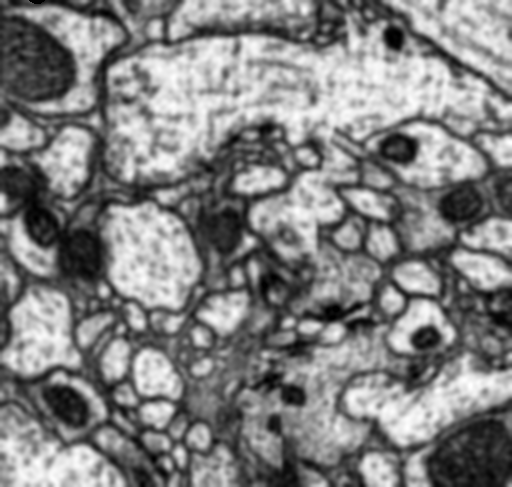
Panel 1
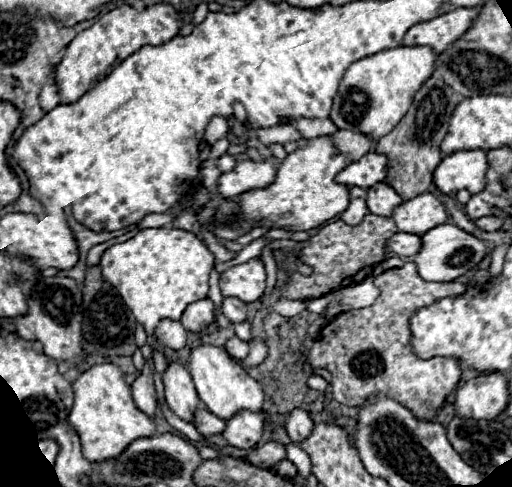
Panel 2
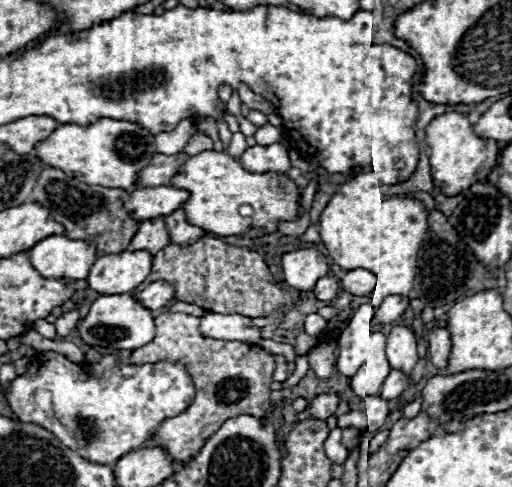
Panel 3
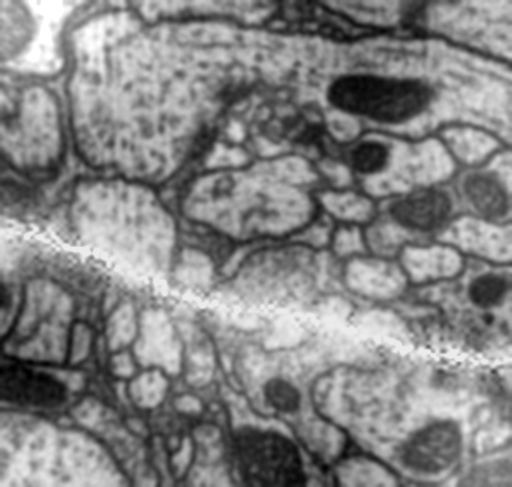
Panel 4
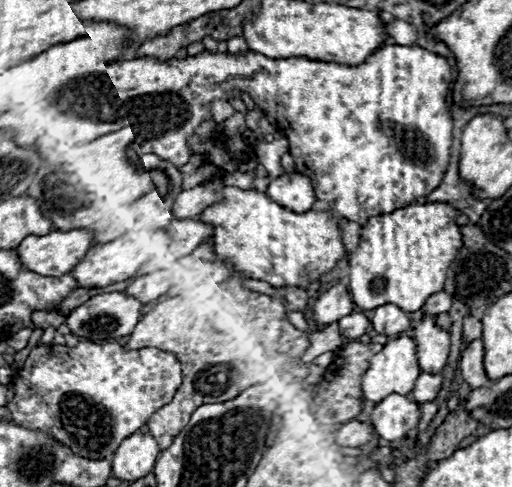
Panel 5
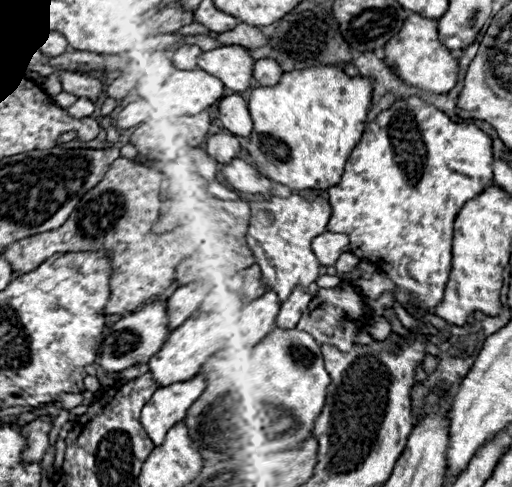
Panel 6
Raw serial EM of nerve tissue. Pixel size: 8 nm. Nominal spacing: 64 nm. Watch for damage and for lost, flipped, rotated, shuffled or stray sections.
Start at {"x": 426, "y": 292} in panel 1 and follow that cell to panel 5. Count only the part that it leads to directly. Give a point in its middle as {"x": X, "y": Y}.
{"x": 107, "y": 264}

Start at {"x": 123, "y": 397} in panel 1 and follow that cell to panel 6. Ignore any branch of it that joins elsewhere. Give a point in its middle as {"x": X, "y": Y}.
{"x": 187, "y": 56}

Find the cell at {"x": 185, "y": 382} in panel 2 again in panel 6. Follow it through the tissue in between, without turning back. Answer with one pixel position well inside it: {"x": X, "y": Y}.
{"x": 233, "y": 66}

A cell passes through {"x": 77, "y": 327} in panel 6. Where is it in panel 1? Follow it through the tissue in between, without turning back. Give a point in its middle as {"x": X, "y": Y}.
{"x": 462, "y": 388}

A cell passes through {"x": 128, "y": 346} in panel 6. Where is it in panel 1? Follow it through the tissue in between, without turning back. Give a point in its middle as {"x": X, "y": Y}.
{"x": 423, "y": 328}

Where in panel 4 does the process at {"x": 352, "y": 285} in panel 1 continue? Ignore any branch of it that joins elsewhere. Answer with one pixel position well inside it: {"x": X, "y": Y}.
{"x": 278, "y": 287}

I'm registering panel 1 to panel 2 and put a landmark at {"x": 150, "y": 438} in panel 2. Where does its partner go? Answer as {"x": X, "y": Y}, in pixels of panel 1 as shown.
{"x": 68, "y": 369}

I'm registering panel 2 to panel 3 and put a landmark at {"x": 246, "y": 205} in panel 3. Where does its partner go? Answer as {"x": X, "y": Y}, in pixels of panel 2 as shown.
{"x": 279, "y": 211}

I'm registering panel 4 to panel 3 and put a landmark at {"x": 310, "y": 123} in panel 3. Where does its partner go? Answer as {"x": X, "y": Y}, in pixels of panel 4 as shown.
{"x": 185, "y": 124}

